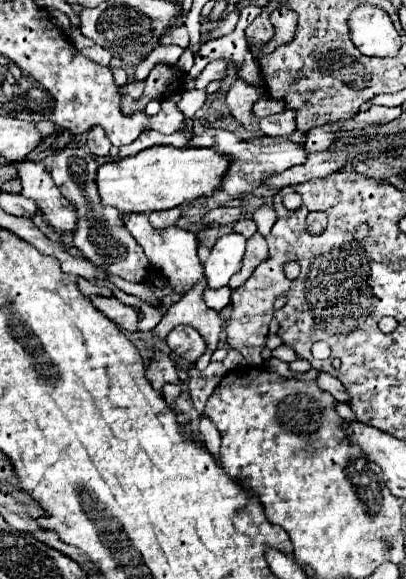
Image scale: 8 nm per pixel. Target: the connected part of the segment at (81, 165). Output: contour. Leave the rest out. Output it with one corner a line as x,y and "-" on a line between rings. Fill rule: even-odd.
59,148
53,152
51,176
57,188
63,190
63,196
75,204
79,214
79,230
75,230
73,234
73,244
85,254
85,258
89,258
95,266
103,268
105,272
117,274
129,282
143,282
151,272
147,256
143,254
143,248
135,242
135,238
131,238
131,234
125,228
119,230
119,226
123,226
119,222
119,212
99,206
99,198
95,198
97,168
99,162
81,148

